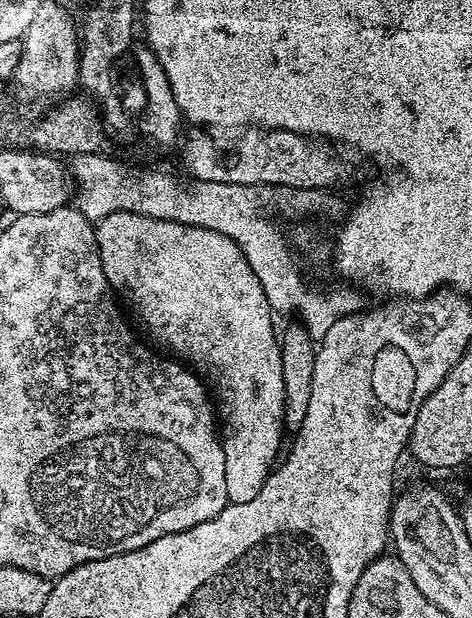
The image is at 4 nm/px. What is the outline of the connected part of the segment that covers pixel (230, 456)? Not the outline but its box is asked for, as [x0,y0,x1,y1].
[95,211,282,503]

